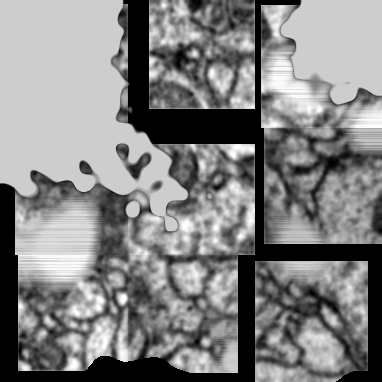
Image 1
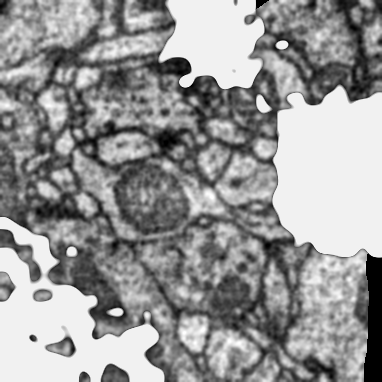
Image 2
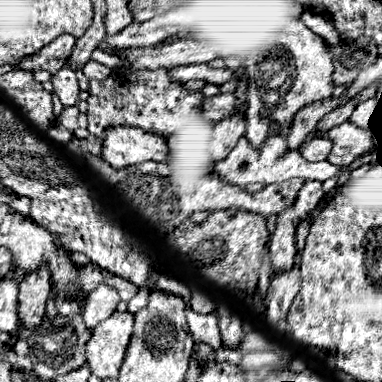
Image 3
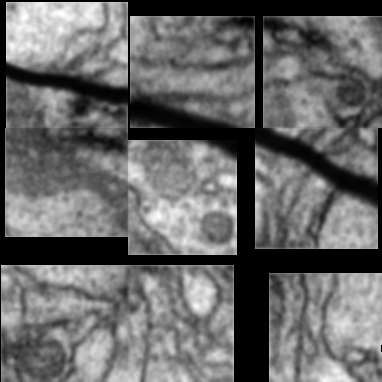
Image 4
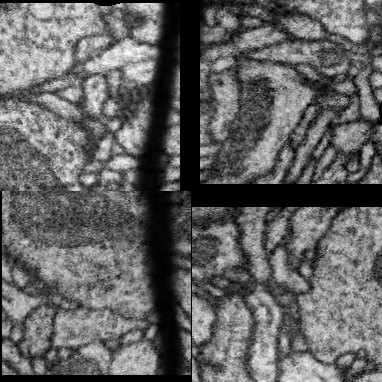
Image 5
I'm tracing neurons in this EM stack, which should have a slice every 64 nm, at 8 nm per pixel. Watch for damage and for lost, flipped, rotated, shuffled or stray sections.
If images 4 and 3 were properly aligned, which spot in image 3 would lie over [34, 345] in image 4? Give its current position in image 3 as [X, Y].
[48, 325]

